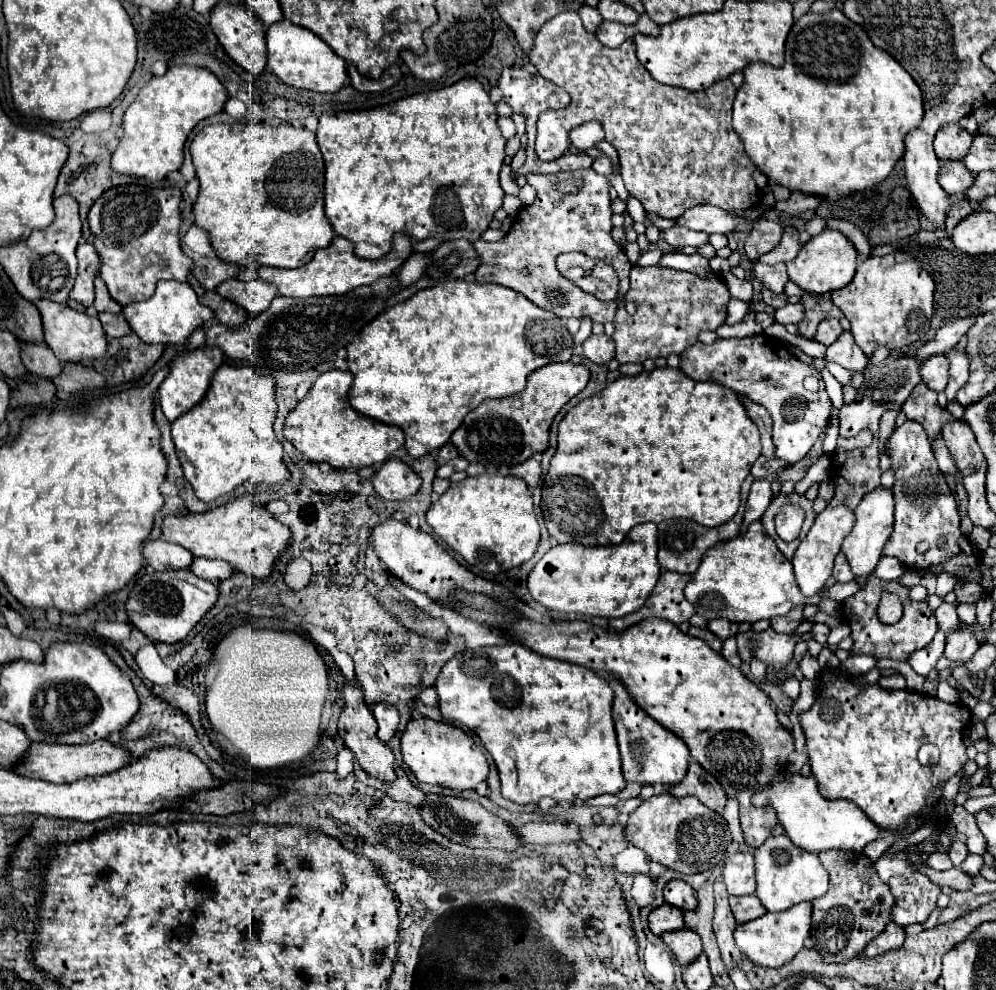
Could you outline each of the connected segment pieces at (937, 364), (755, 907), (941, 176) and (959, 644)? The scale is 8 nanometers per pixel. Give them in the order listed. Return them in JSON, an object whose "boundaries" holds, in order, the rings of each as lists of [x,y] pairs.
{"boundaries":[[[[932,356],[920,366],[922,380],[928,384],[928,388],[942,392],[948,382],[948,358],[946,356]]],[[[750,894],[750,896],[730,896],[730,908],[732,908],[738,924],[750,922],[750,920],[766,914],[766,908],[762,906],[762,902],[754,894]]],[[[948,160],[940,162],[940,172],[938,172],[938,184],[948,192],[948,194],[960,194],[966,192],[968,186],[972,186],[974,174],[968,172],[962,160]]],[[[962,626],[962,628],[956,628],[956,630],[946,634],[946,652],[944,652],[944,656],[948,660],[966,662],[974,656],[978,646],[980,644],[978,644],[976,636],[972,634],[972,630],[968,626]]]]}

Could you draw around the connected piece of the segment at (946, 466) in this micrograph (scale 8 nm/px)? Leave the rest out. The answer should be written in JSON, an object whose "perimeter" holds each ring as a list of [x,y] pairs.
{"perimeter":[[[942,436],[936,438],[936,444],[932,444],[932,448],[934,448],[934,454],[936,454],[936,460],[938,460],[940,470],[942,470],[946,476],[956,478],[956,476],[958,476],[958,468],[956,468],[956,462],[954,462],[952,454],[948,452],[948,448],[946,448],[946,444],[944,444],[944,440],[942,440]]]}

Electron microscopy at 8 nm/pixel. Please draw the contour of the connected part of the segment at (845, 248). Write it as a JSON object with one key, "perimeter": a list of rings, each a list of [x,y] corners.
{"perimeter":[[[830,228],[822,230],[818,236],[812,236],[800,248],[796,258],[786,264],[790,280],[796,282],[802,290],[812,292],[812,294],[824,294],[824,292],[844,288],[854,278],[856,266],[858,266],[858,252],[854,244],[842,232],[830,230]]]}

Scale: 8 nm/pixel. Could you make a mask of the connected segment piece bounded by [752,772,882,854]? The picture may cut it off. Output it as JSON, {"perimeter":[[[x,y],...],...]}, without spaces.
{"perimeter":[[[780,774],[774,784],[752,796],[754,806],[772,806],[778,814],[778,822],[784,826],[788,838],[802,850],[820,854],[822,850],[852,850],[860,852],[868,842],[880,836],[880,828],[848,800],[828,800],[818,792],[814,776],[804,778],[800,774]]]}

